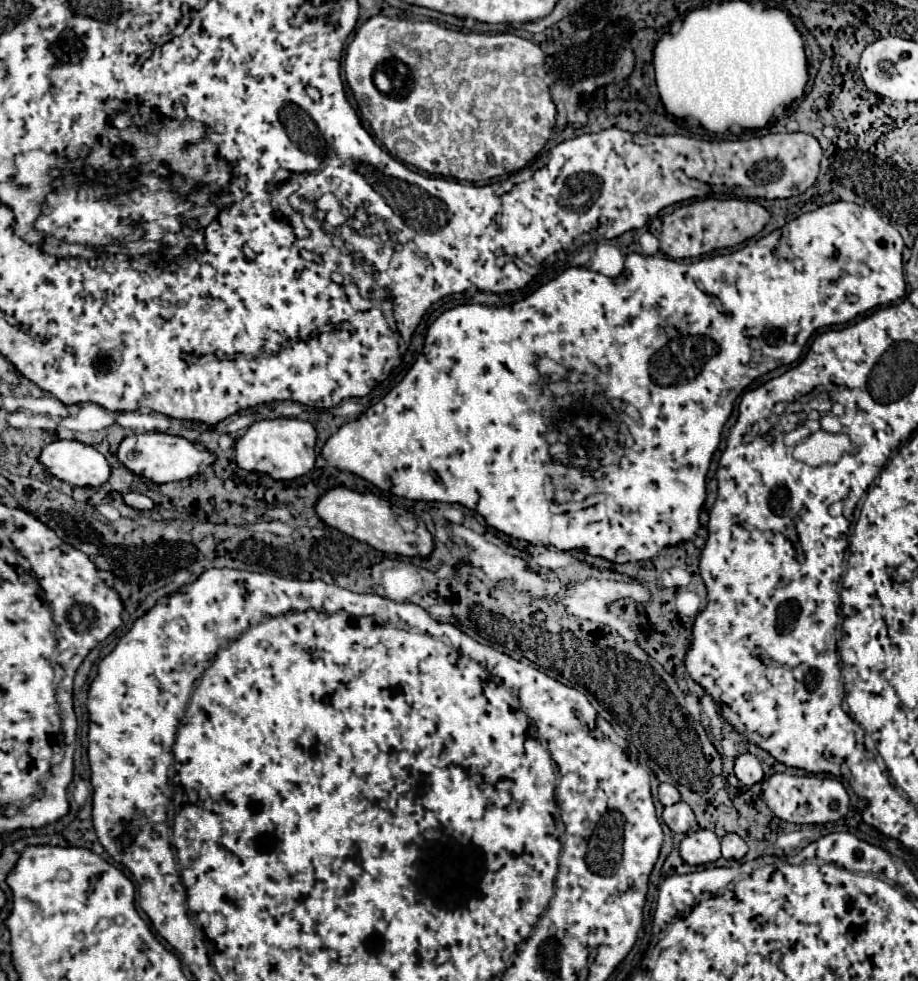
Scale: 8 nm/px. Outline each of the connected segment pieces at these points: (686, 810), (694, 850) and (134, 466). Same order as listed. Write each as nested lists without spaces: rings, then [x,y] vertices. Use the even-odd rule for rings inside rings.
[[[683,801],[671,805],[671,807],[665,807],[663,811],[663,821],[667,823],[667,827],[675,833],[687,833],[689,827],[695,823],[695,815],[691,811],[691,807]]]
[[[699,829],[681,841],[681,857],[689,865],[707,865],[721,857],[719,837],[709,829]]]
[[[137,433],[129,435],[119,443],[119,461],[133,471],[135,475],[141,475],[153,483],[171,483],[171,481],[181,481],[189,479],[199,471],[199,465],[213,463],[215,455],[209,453],[201,445],[193,445],[191,441],[167,433]]]

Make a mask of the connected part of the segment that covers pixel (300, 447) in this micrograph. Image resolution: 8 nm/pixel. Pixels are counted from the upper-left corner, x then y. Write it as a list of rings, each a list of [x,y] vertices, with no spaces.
[[[265,419],[253,423],[243,437],[235,443],[235,461],[245,471],[265,473],[273,479],[291,481],[309,473],[315,465],[315,441],[317,433],[311,423],[301,419]]]

